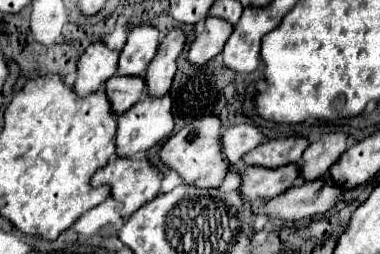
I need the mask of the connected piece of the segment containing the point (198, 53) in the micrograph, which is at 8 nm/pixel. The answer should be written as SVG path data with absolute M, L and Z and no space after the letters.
M207 16L201 32L197 34L195 42L189 48L187 60L193 66L205 66L213 56L217 56L223 50L227 38L231 36L231 30L233 26L227 26L227 22Z

